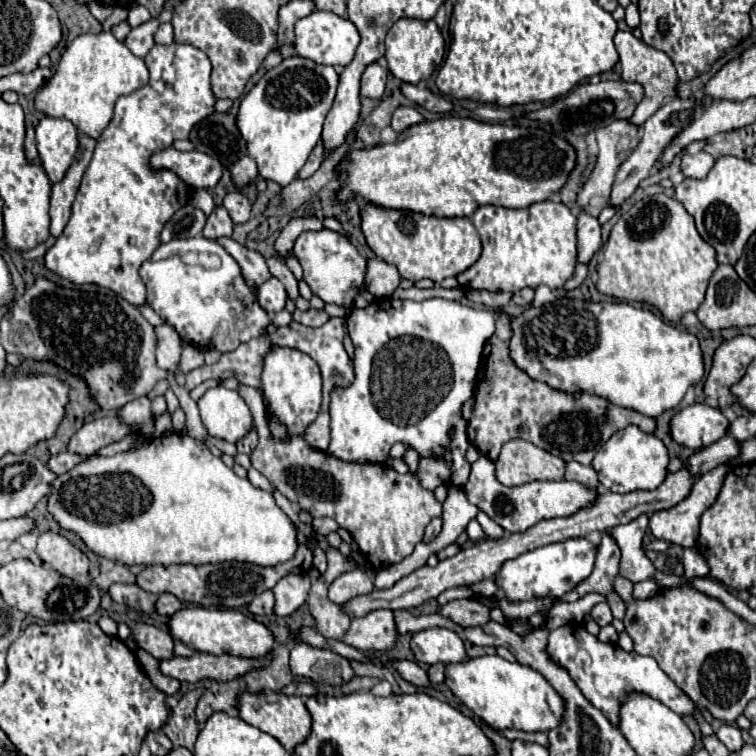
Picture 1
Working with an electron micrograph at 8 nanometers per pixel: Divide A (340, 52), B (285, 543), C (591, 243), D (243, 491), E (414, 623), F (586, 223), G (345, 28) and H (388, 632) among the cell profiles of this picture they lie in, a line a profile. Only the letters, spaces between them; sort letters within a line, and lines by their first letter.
A G
B D
C F
E
H

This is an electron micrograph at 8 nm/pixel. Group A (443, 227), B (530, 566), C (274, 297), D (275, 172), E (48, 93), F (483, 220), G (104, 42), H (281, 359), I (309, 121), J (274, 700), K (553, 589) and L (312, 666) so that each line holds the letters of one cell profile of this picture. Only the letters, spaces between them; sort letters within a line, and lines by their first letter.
A
B K
C
D I
E G
F
H
J
L

